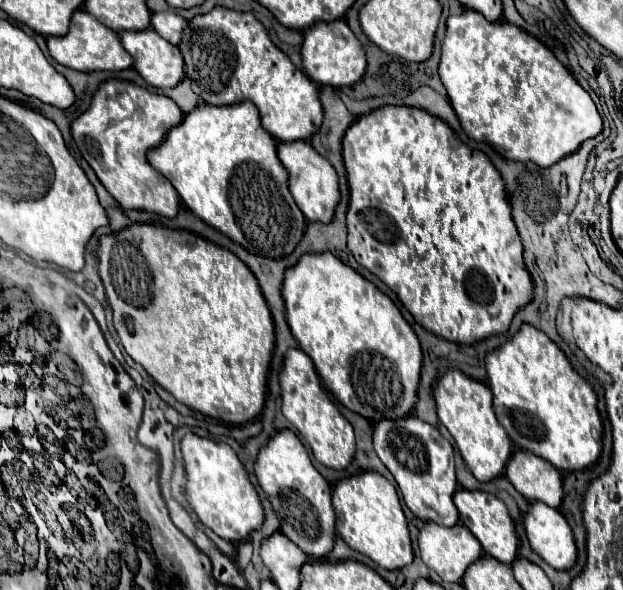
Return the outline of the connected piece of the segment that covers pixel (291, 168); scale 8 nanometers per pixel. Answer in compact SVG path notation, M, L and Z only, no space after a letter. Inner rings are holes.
M292 141L292 143L280 143L278 145L278 157L286 171L290 173L290 193L300 207L300 211L306 215L308 221L320 221L330 223L336 211L336 205L340 203L340 187L338 187L338 175L336 169L330 165L326 157L316 153L310 143L306 141Z

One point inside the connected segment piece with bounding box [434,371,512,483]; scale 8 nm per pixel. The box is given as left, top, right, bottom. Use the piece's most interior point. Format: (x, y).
(464, 405)

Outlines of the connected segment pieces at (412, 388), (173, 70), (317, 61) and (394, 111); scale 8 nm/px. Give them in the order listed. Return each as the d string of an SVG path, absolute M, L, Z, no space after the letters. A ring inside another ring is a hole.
M332 253L302 255L300 261L286 271L282 295L292 335L300 343L302 351L314 361L314 367L324 385L344 407L370 419L372 423L384 419L384 407L386 419L392 421L412 413L418 399L422 349L416 333L388 295L384 295L376 285L372 285L352 267L344 265Z
M154 29L146 31L124 31L120 33L124 49L134 57L134 69L142 75L142 79L152 87L176 87L184 79L184 59L176 45L164 41Z
M338 19L332 23L316 23L306 31L304 43L302 43L302 63L306 69L306 75L320 85L330 85L330 87L348 87L356 85L366 73L366 53L356 39L356 35L350 31L346 21ZM332 31L338 31L334 35Z
M384 105L374 109L368 115L358 117L344 135L344 165L348 171L350 183L350 205L348 205L348 249L352 251L354 259L374 273L380 281L384 281L402 301L402 305L412 313L412 317L430 333L446 339L446 341L482 341L496 333L506 333L510 327L512 317L524 305L528 305L534 297L532 277L522 259L522 241L518 229L512 219L512 209L504 193L504 181L492 161L482 151L472 151L466 147L466 153L458 153L452 145L452 129L438 117L430 115L424 109L406 107L406 105Z

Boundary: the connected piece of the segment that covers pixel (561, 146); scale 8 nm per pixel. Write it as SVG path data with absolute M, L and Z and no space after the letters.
M466 9L462 15L456 15L456 17L450 17L446 21L446 37L442 41L442 59L440 59L440 67L438 67L438 75L448 91L448 99L460 119L460 125L462 129L466 131L468 137L476 139L476 141L488 141L492 143L496 149L500 149L502 157L506 159L512 159L512 161L532 161L536 163L538 167L548 167L548 165L554 165L556 161L560 161L562 157L574 153L584 141L596 137L598 133L602 133L602 117L592 101L592 97L578 85L578 81L570 75L570 71L554 57L552 51L548 51L538 39L534 39L530 33L522 31L520 27L508 23L508 21L496 21L496 23L490 23L486 21L486 17L482 17L478 11L472 11L472 9Z

